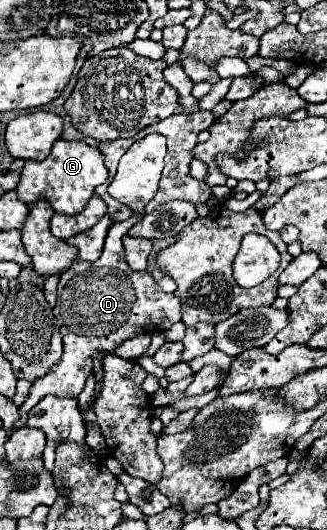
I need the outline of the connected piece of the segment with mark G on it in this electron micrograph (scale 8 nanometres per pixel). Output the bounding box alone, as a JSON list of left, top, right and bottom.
[17,140,109,214]

